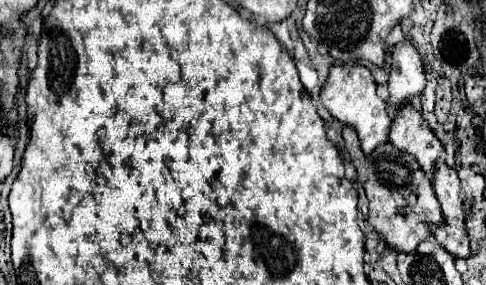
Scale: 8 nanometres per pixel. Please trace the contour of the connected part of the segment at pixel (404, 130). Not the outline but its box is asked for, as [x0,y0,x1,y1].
[389,105,445,179]

